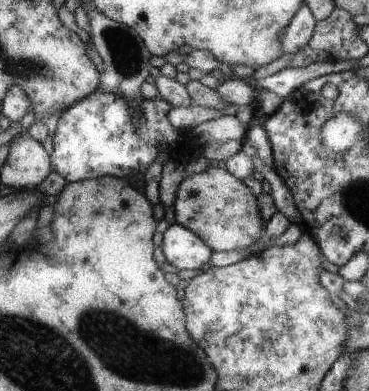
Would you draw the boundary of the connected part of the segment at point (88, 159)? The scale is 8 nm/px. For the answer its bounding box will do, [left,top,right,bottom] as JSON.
[52,90,202,182]

